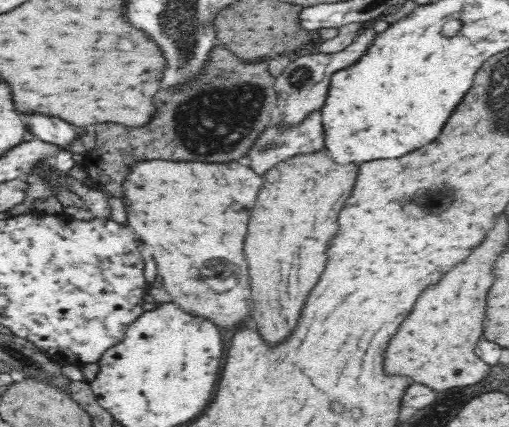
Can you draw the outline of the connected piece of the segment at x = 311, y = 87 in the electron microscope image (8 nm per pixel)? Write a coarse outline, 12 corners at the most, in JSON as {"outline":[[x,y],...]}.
{"outline":[[364,24],[342,51],[299,56],[273,88],[280,121],[297,124],[322,107],[331,75],[374,43]]}

